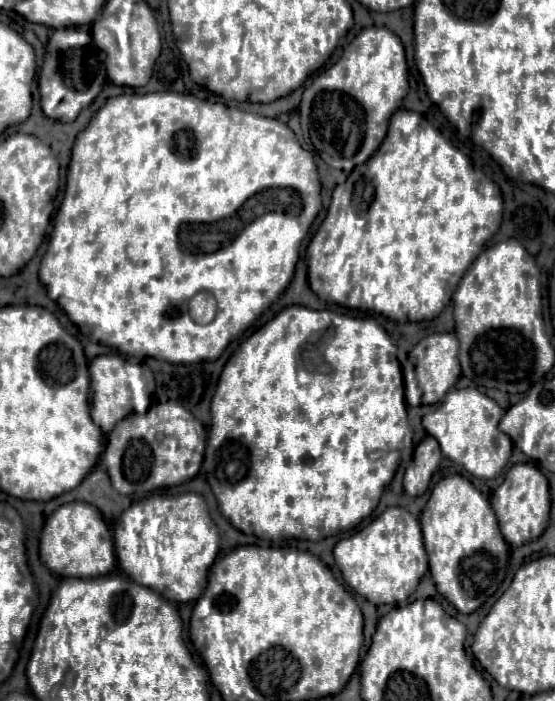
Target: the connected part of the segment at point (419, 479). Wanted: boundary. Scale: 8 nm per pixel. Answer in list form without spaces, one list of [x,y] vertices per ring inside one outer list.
[[[426,436],[414,452],[414,458],[410,466],[406,468],[406,476],[403,479],[403,487],[406,494],[420,496],[429,487],[432,474],[439,468],[442,460],[442,452],[438,442],[432,436]]]

